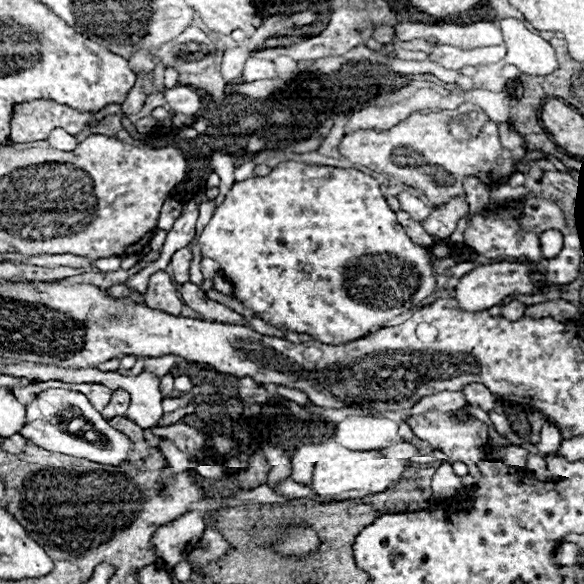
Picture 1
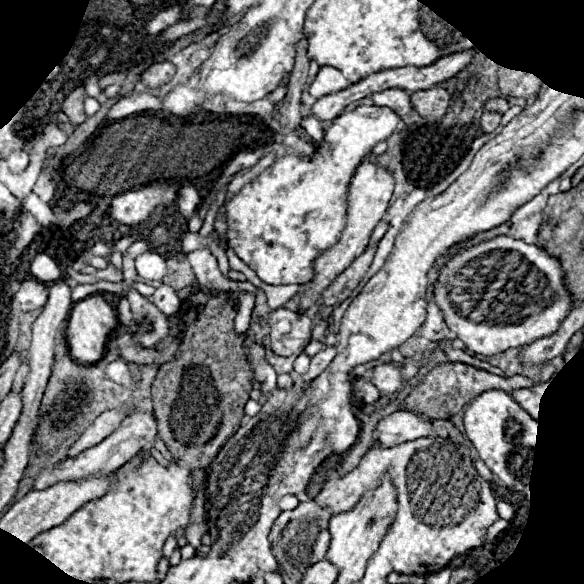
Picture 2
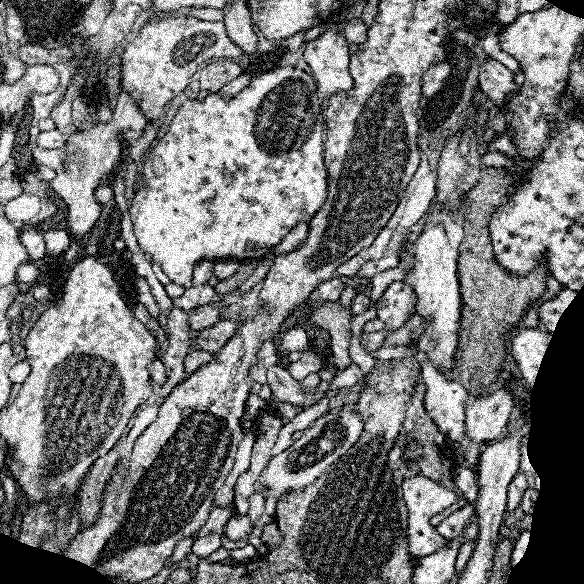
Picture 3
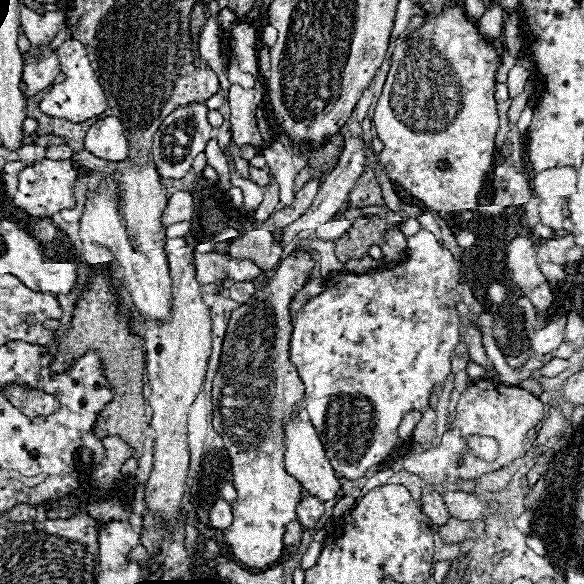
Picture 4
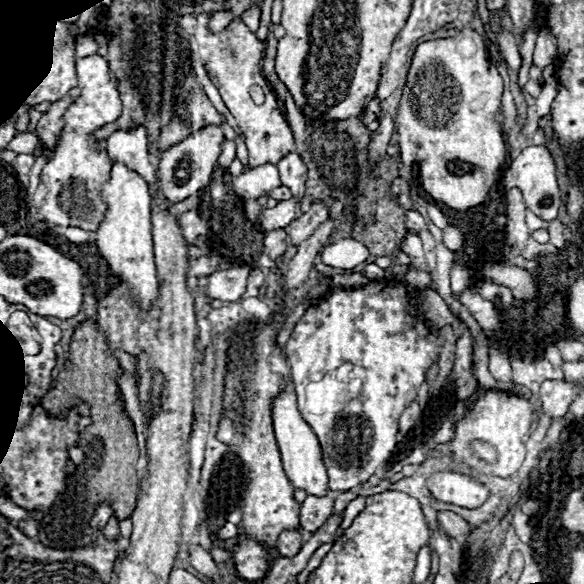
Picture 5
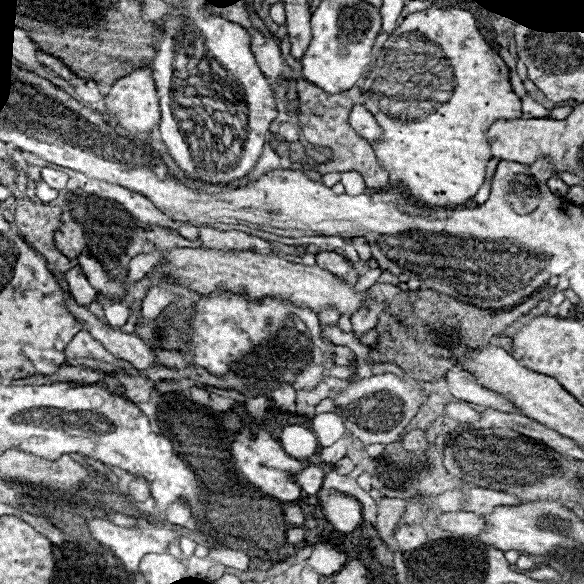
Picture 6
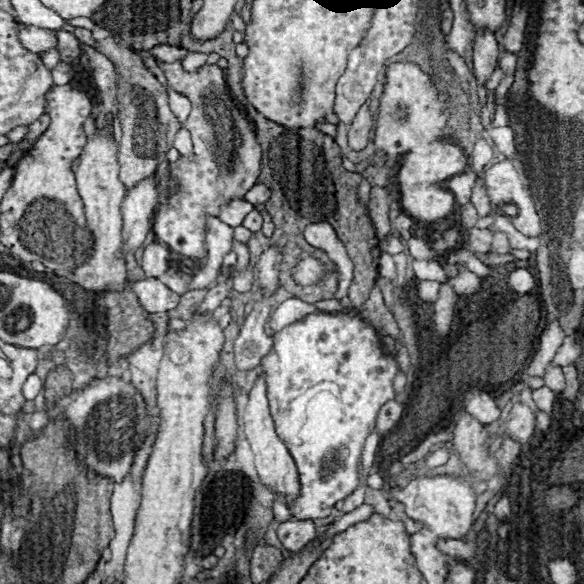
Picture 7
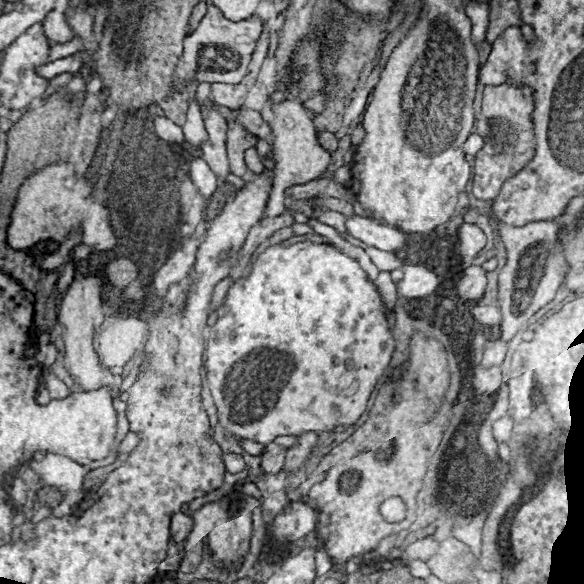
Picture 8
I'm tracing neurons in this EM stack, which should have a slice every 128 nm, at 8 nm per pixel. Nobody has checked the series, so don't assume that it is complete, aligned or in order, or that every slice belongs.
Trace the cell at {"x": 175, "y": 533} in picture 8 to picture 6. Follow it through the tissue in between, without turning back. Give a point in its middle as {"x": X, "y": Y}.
{"x": 80, "y": 289}

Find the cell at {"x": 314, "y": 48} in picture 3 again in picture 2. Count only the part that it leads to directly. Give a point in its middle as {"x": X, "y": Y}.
{"x": 372, "y": 184}

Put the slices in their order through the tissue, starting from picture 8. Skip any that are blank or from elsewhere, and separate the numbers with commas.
8, 1, 3, 4, 5, 7, 2, 6

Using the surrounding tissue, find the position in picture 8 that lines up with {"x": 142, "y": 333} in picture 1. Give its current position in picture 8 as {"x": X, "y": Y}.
{"x": 271, "y": 155}

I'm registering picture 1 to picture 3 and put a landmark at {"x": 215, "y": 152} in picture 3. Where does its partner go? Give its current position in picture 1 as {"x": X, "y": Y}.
{"x": 333, "y": 228}

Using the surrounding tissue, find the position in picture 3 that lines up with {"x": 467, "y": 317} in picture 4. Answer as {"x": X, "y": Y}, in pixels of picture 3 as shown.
{"x": 141, "y": 180}

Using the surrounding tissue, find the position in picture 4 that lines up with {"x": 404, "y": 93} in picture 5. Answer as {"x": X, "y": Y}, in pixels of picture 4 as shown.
{"x": 392, "y": 89}

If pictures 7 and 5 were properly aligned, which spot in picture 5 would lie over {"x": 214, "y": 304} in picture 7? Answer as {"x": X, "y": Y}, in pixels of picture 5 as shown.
{"x": 243, "y": 277}

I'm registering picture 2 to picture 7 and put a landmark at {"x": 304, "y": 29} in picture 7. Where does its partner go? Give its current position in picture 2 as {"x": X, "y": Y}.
{"x": 123, "y": 526}

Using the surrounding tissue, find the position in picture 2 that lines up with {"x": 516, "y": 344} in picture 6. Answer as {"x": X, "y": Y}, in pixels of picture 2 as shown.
{"x": 155, "y": 477}

